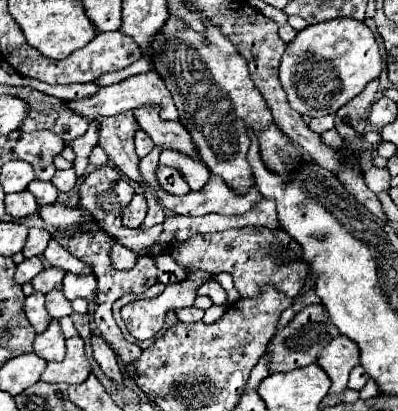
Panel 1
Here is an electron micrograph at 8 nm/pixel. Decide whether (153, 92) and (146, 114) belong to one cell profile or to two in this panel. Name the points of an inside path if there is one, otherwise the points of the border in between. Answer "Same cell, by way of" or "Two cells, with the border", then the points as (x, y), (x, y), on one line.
Two cells, with the border (133, 110), (144, 104), (153, 104), (160, 107), (159, 115), (161, 116), (161, 119), (164, 119), (168, 122), (175, 122), (178, 120)

